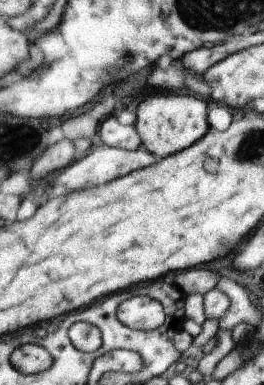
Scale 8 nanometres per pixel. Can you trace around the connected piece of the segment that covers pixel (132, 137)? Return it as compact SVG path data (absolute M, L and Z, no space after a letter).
M115 116L103 120L99 126L97 136L102 144L124 150L136 150L142 146L135 125L120 124Z

